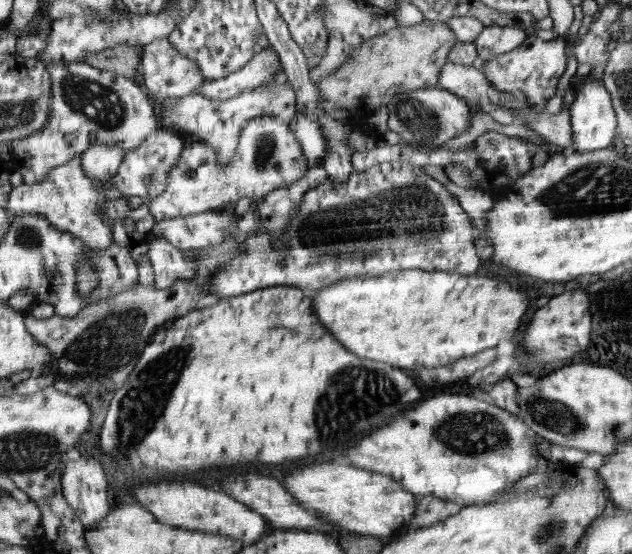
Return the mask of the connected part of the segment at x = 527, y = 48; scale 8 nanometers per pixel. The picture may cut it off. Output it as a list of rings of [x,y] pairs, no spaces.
[[[535,34],[525,36],[520,46],[510,52],[496,55],[484,63],[481,72],[483,76],[494,84],[496,90],[506,92],[514,98],[522,98],[530,104],[544,106],[552,96],[558,92],[558,82],[566,72],[568,56],[566,56],[566,42],[564,38],[554,38],[549,41],[540,40]]]

